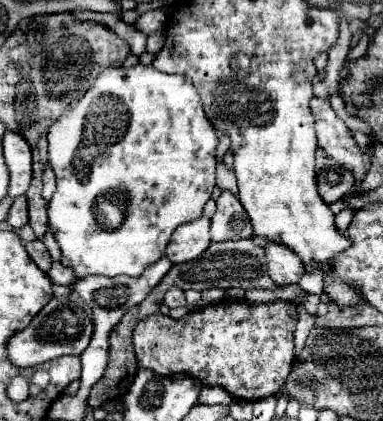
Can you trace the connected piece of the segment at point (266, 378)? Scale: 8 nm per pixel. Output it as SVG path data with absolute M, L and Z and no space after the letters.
M220 302L216 306L204 306L198 308L194 312L188 312L184 318L180 320L172 320L170 316L162 316L162 314L152 314L146 316L136 328L134 328L134 352L138 354L138 368L150 368L154 370L158 376L172 376L172 374L186 374L186 376L194 376L196 380L200 380L204 386L220 386L224 388L232 398L238 400L260 400L266 396L274 396L282 384L286 382L290 370L292 370L292 362L294 362L294 328L296 328L296 306L292 302L270 302L270 304L252 304L252 302Z

